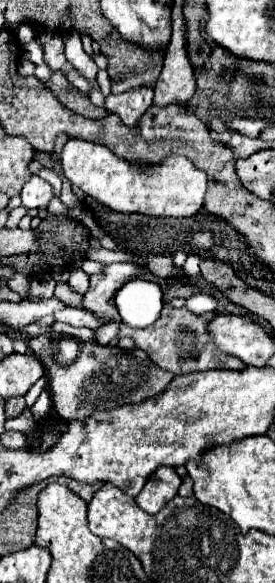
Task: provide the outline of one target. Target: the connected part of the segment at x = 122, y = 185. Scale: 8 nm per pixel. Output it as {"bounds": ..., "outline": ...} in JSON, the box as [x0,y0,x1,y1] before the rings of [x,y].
{"bounds":[61,138,207,216],"outline":[[[69,138],[61,150],[65,176],[87,196],[117,212],[139,212],[147,216],[193,216],[201,210],[207,192],[207,174],[185,156],[167,156],[157,166],[137,166],[113,154],[107,146]]]}

